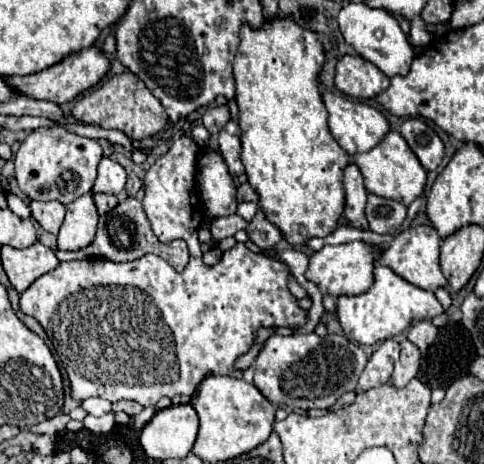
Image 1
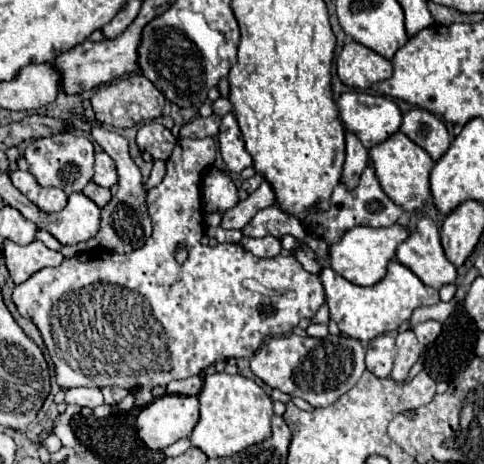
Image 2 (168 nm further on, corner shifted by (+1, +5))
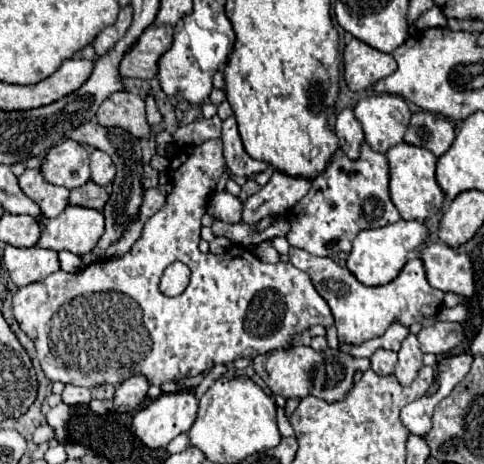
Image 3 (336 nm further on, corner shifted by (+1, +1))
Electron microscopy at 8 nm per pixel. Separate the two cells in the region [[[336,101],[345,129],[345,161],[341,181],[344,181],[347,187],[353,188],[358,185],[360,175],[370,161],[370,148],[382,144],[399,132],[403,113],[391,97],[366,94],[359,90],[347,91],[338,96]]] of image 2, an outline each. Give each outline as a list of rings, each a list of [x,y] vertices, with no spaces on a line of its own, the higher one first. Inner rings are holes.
[[[353,90],[341,94],[336,101],[344,129],[354,132],[368,151],[399,132],[402,125],[403,113],[391,97]]]
[[[345,130],[345,161],[341,181],[344,181],[347,187],[357,186],[360,175],[369,161],[368,149],[362,145],[354,132]]]

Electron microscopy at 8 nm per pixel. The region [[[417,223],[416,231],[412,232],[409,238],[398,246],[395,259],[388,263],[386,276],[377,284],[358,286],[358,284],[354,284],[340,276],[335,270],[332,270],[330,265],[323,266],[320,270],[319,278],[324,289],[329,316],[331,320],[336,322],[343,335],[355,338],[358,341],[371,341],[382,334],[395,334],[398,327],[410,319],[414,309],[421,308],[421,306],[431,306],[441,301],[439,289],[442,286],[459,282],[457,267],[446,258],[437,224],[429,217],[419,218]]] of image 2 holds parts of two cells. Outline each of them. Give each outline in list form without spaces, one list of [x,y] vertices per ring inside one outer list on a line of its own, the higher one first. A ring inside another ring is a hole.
[[[429,217],[419,218],[417,223],[416,231],[398,246],[395,259],[413,270],[426,286],[440,289],[448,284],[457,284],[459,282],[457,267],[446,258],[437,224]]]
[[[396,259],[388,263],[386,276],[372,286],[358,286],[358,284],[354,284],[343,278],[343,276],[340,276],[335,270],[332,270],[330,265],[322,267],[319,278],[324,289],[325,303],[328,305],[331,320],[336,322],[343,335],[355,338],[358,341],[371,341],[382,334],[395,334],[398,327],[410,319],[414,309],[421,308],[421,306],[431,306],[441,301],[439,298],[439,289],[426,286],[425,283],[422,283],[421,278],[418,278],[418,275],[414,274],[413,270],[410,270],[409,267],[404,266],[404,264],[398,262]]]

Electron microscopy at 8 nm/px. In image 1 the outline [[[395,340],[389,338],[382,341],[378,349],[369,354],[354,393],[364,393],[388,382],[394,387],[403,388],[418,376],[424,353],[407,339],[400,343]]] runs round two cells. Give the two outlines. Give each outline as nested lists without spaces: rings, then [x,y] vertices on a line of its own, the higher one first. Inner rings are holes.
[[[395,338],[382,341],[378,349],[369,354],[367,365],[361,373],[354,393],[364,393],[391,380],[394,364],[400,356],[400,343]]]
[[[403,339],[400,342],[400,356],[394,364],[391,376],[391,384],[394,387],[406,387],[411,379],[418,376],[424,353],[420,352],[414,343]]]

